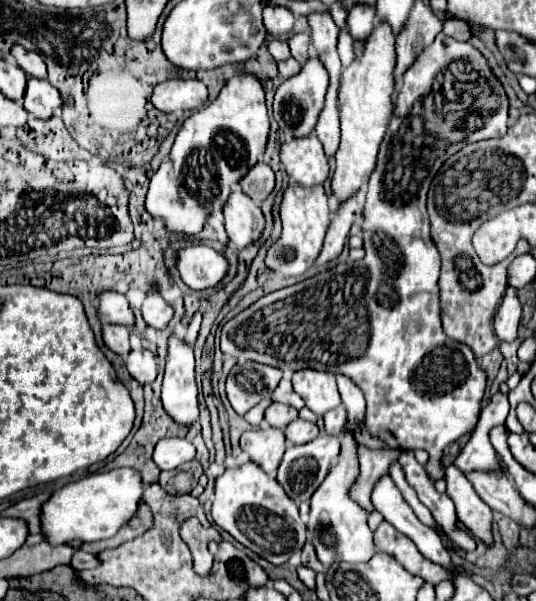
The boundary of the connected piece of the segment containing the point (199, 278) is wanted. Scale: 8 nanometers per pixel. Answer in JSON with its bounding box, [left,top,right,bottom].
[175,244,227,288]

